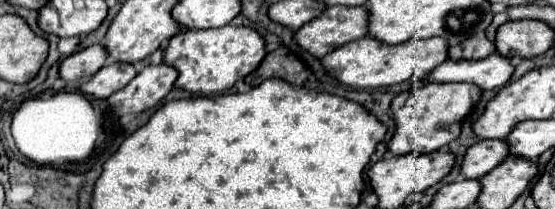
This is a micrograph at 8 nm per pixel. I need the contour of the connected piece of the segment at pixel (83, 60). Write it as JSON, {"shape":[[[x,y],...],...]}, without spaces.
{"shape":[[[94,44],[90,48],[78,50],[60,62],[60,78],[64,82],[72,82],[84,76],[94,76],[104,66],[106,58],[108,54],[104,52],[102,44]]]}

